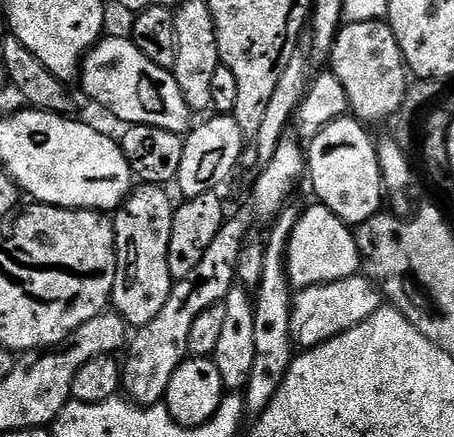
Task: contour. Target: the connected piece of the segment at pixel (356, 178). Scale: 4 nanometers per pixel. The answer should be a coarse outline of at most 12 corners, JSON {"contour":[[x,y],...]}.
{"contour":[[355,116],[306,145],[315,200],[349,227],[386,198],[378,145]]}

